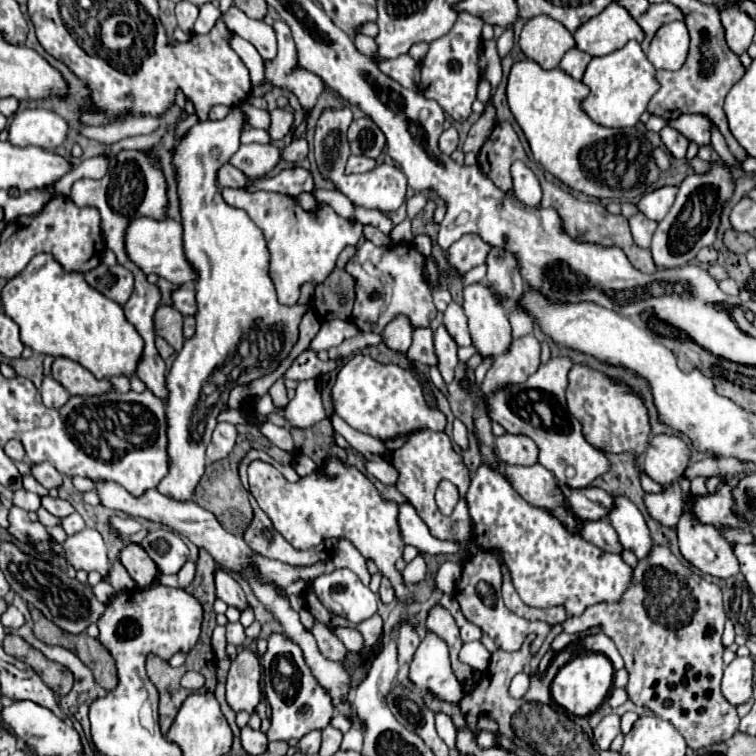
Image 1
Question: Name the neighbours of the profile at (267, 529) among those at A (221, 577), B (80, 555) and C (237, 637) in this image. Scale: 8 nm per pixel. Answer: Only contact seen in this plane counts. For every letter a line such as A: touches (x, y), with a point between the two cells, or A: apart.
A: apart
B: apart
C: apart

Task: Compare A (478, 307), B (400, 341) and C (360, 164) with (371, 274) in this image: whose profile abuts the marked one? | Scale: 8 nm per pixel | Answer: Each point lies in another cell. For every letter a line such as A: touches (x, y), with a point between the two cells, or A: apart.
A: apart
B: touches (395, 318)
C: apart

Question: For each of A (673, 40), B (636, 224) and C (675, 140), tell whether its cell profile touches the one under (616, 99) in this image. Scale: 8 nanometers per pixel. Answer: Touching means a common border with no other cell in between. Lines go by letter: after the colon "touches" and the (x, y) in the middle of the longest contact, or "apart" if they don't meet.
A: touches (650, 61)
B: apart
C: apart

